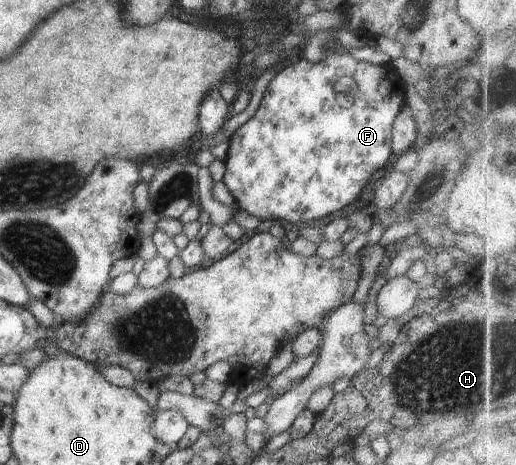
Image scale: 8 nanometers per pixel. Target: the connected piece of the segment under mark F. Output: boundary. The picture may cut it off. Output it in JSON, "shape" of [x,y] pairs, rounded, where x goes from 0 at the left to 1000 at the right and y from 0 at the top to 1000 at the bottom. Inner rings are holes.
{"shape":[[[671,103],[653,105],[641,118],[628,120],[628,125],[614,133],[605,135],[585,123],[576,135],[558,138],[552,148],[547,148],[529,166],[529,174],[521,178],[506,230],[502,239],[475,265],[467,269],[455,290],[446,295],[444,329],[438,340],[438,363],[432,378],[432,394],[444,406],[444,415],[452,419],[452,428],[459,432],[463,449],[479,454],[486,462],[506,471],[506,475],[560,475],[578,486],[591,486],[597,475],[610,475],[622,471],[649,454],[659,454],[672,445],[682,432],[696,424],[696,415],[703,411],[703,402],[711,398],[711,389],[719,385],[719,376],[727,368],[748,359],[756,346],[760,329],[760,273],[766,252],[777,230],[787,224],[787,178],[783,170],[771,159],[771,153],[760,140],[731,140],[711,135],[709,131],[692,131],[688,123],[680,123],[672,114]]]}

